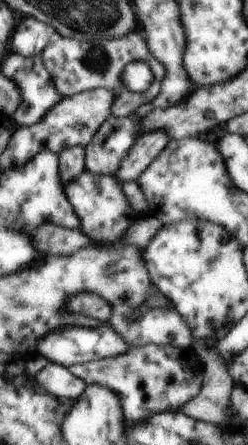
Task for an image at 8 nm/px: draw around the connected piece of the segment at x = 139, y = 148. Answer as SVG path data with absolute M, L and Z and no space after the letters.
M163 130L137 137L135 143L120 159L115 177L122 183L125 181L137 182L141 173L155 159L155 155L159 155L159 151L163 151L167 147L167 141L169 139Z

